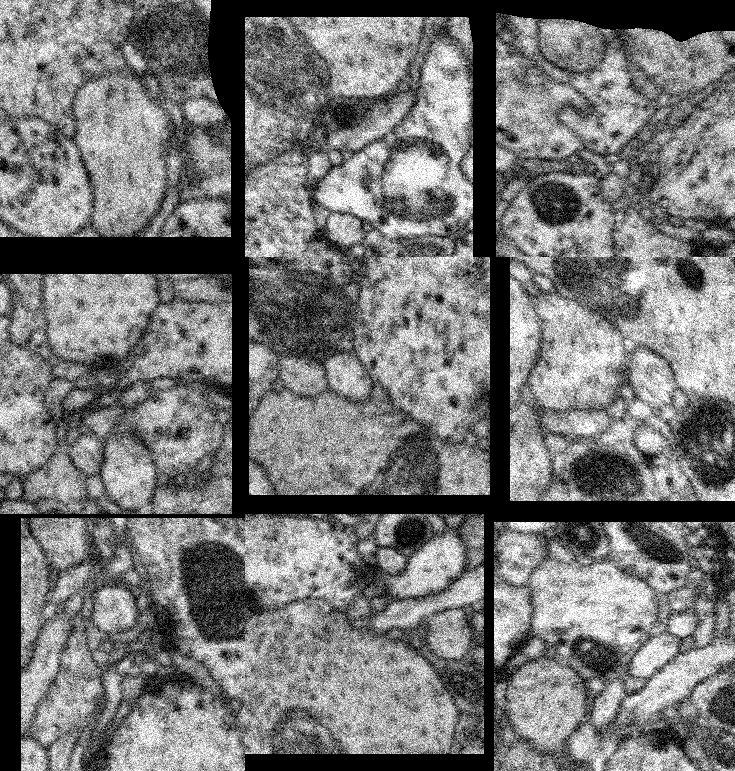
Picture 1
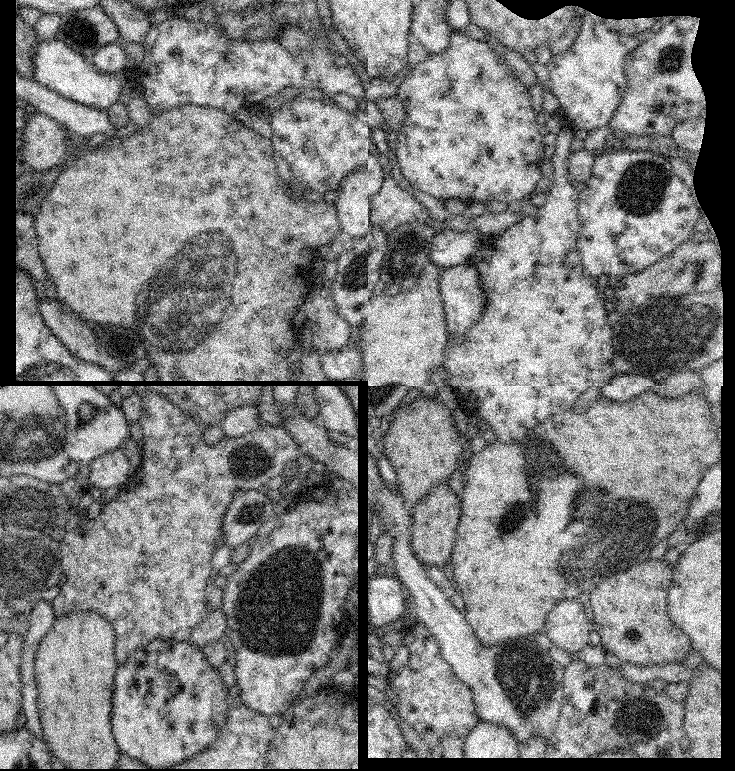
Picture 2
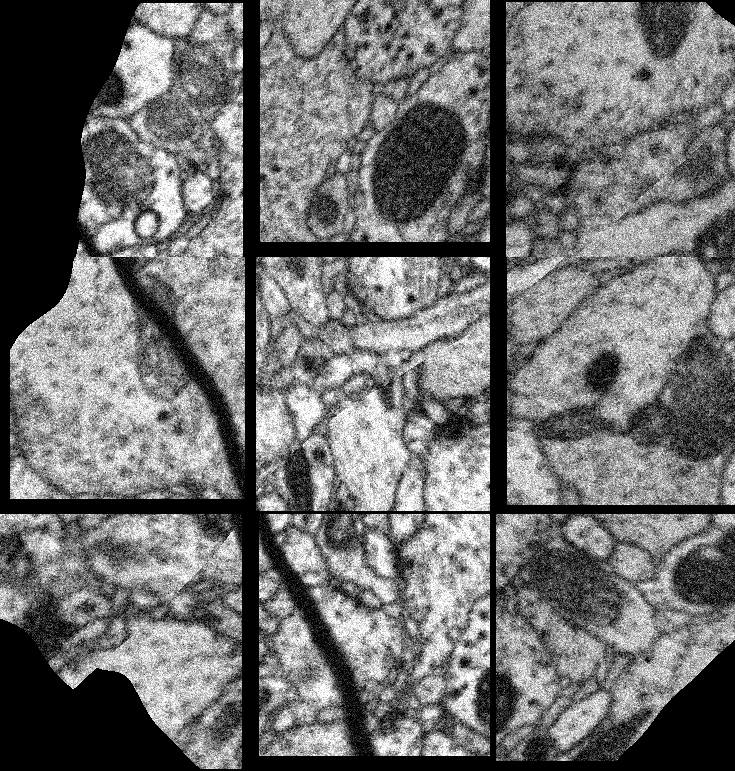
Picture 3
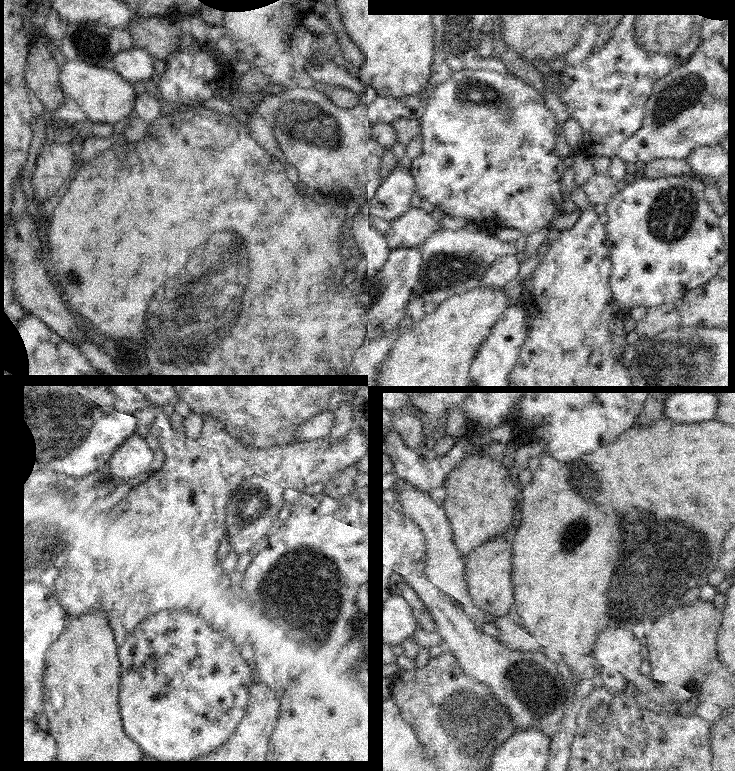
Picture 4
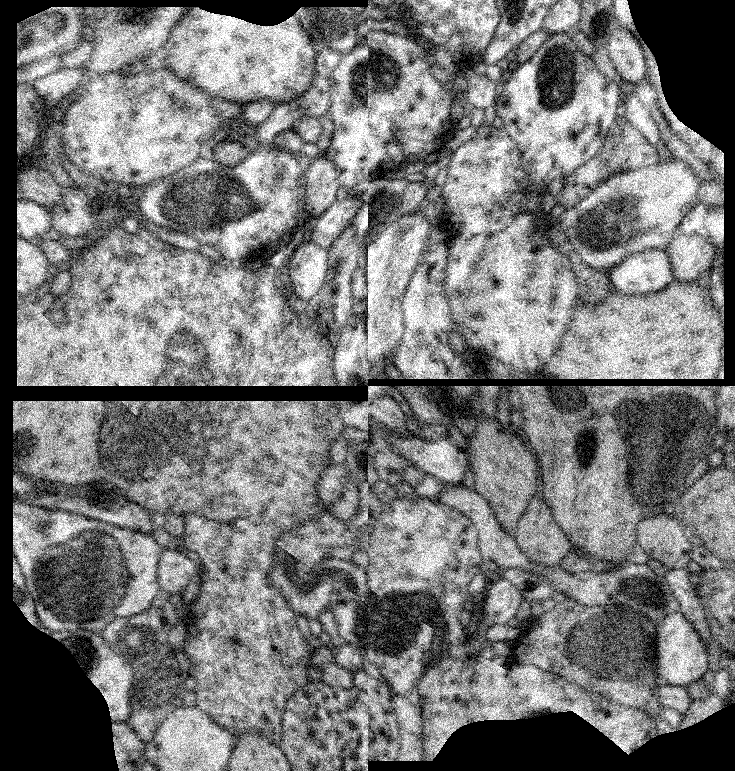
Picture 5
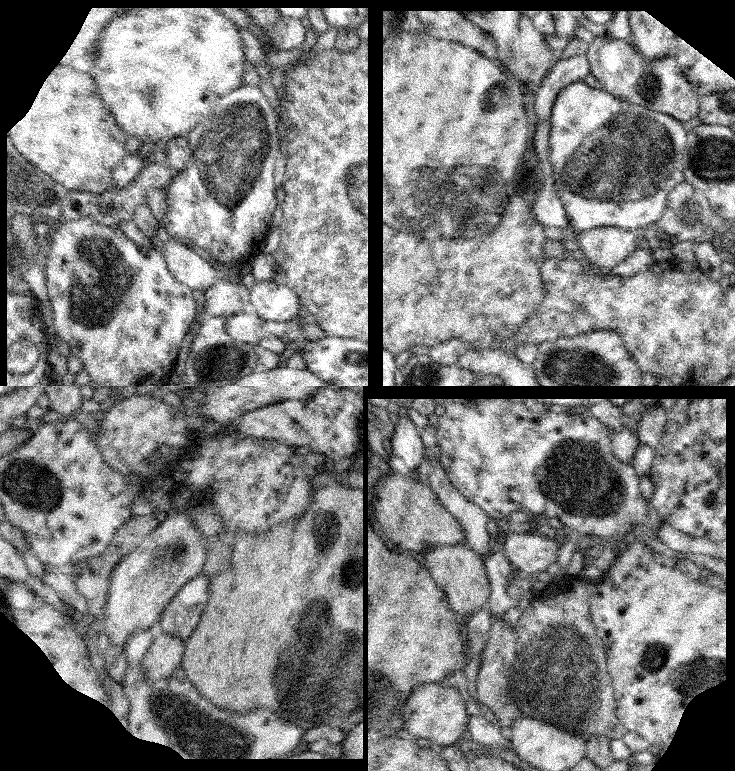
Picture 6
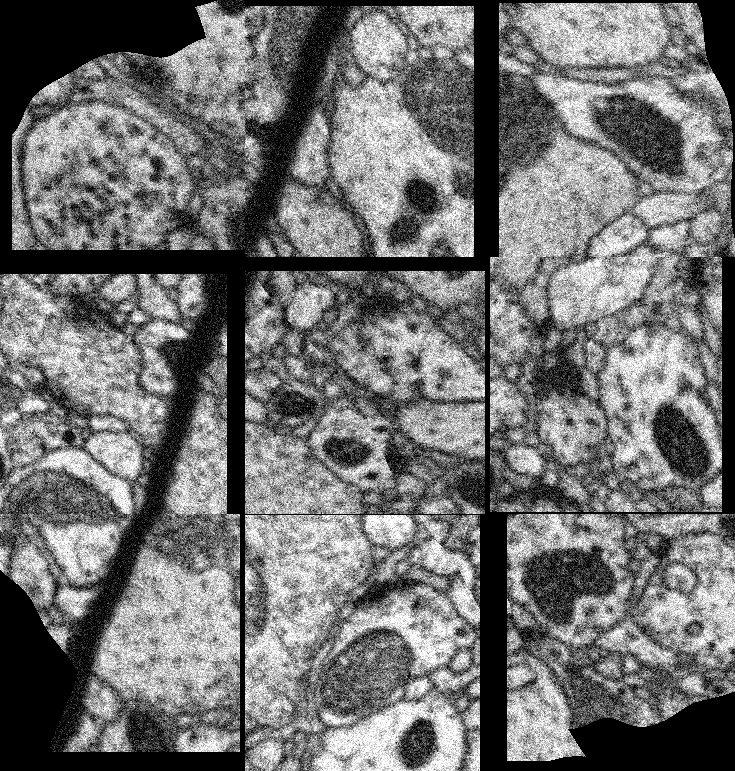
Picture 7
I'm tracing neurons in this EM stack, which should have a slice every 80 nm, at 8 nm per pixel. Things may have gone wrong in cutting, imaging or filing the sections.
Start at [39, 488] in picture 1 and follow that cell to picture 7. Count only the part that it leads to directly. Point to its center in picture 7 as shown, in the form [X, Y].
[433, 554]

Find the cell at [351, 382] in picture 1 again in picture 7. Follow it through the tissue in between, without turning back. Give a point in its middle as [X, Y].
[621, 236]

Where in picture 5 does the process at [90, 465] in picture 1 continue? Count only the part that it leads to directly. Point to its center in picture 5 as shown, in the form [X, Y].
[375, 108]

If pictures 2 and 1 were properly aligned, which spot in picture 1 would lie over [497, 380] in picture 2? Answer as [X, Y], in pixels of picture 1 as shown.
[462, 355]

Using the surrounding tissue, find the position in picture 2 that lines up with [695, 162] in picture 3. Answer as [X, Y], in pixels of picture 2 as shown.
[453, 705]

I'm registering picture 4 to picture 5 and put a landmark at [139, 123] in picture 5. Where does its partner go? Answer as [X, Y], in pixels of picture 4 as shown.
[286, 30]

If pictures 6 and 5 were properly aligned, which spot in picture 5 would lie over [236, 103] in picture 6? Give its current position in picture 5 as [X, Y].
[156, 193]

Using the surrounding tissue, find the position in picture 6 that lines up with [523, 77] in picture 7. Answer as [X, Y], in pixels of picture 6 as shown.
[318, 722]

